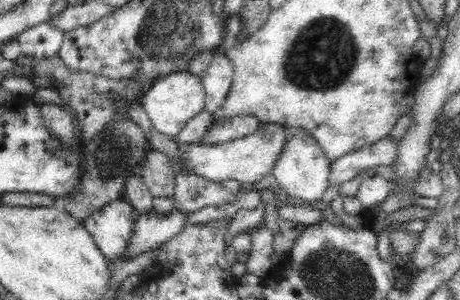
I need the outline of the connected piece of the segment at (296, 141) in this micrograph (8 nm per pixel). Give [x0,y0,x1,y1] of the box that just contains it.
[270,128,331,206]

